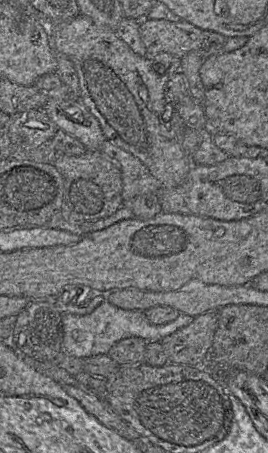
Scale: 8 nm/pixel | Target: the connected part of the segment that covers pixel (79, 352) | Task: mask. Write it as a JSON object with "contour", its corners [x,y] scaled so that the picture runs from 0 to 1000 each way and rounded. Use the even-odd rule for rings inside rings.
{"contour":[[[392,662],[336,693],[287,695],[239,691],[231,773],[284,790],[325,790],[358,784],[403,781],[414,766],[440,753],[478,744],[519,744],[545,755],[601,751],[698,720],[724,700],[672,691],[664,700],[619,715],[567,715],[526,684],[466,684]]]}

